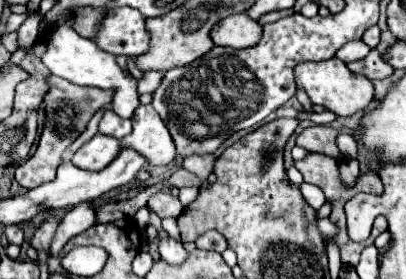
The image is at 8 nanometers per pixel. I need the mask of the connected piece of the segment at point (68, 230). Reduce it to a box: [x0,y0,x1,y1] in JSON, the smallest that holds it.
[49,204,93,256]

